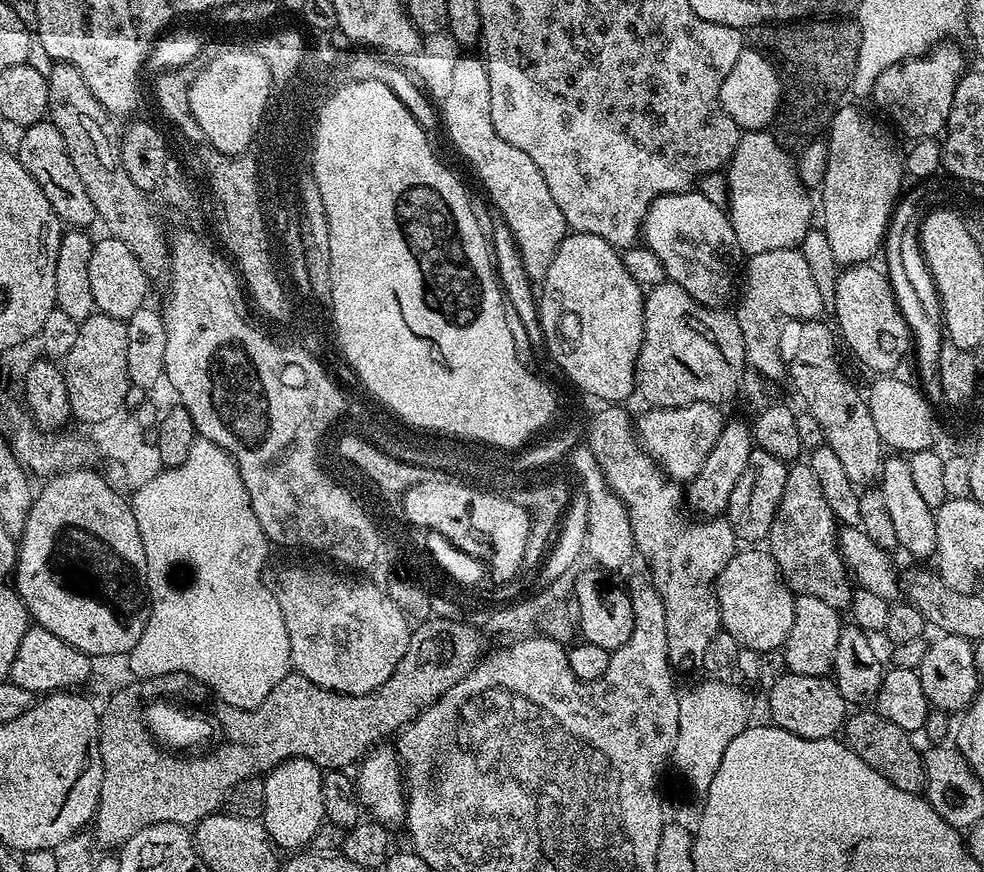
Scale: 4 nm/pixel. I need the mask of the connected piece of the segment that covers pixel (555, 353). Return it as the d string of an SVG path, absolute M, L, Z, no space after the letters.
M572 232L565 235L563 242L554 254L554 262L550 262L550 270L546 270L544 279L538 284L538 307L540 309L540 324L544 327L544 343L546 352L552 355L552 360L585 392L588 396L597 396L600 402L624 402L628 395L636 392L636 359L644 337L644 297L645 289L640 289L638 281L632 277L630 269L624 265L619 251L606 242L606 238L598 238L598 234L582 234Z

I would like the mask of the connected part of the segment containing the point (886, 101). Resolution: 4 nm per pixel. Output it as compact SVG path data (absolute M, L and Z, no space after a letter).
M941 42L923 56L913 56L911 60L902 60L882 70L882 74L872 81L870 100L906 135L912 136L913 141L936 138L947 125L954 90L965 72L963 54L952 42Z

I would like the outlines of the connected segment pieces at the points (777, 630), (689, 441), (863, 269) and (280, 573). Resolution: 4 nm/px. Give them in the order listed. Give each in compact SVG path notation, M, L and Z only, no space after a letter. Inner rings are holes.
M737 551L726 562L722 574L716 579L716 597L720 607L720 623L741 648L749 648L761 654L783 649L794 624L794 595L788 584L780 577L772 553Z
M694 402L681 408L649 407L635 421L634 427L641 448L659 464L660 469L677 482L687 482L702 470L702 462L714 450L714 442L718 442L718 434L722 434L726 423L721 405L710 402Z
M869 262L845 267L836 277L830 308L836 311L839 339L843 347L845 344L856 355L857 362L865 364L873 374L892 374L903 362L904 355L907 352L909 355L914 341L906 318L902 318L902 310L898 310L887 275L874 265Z
M276 564L267 569L266 583L274 594L286 622L290 638L292 668L318 686L347 696L361 696L386 682L394 666L406 654L409 617L389 598L387 591L368 580L355 580L355 575L332 568L315 568L312 564Z

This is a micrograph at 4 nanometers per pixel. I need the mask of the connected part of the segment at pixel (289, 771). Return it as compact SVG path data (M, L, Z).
M292 758L263 777L266 806L262 823L277 849L300 850L311 845L314 830L325 821L322 810L322 769L314 762Z

